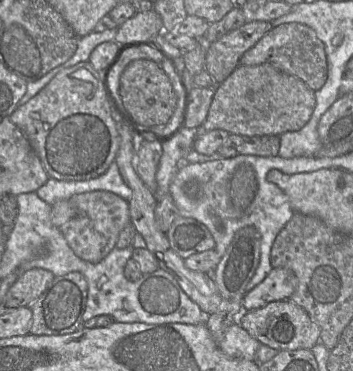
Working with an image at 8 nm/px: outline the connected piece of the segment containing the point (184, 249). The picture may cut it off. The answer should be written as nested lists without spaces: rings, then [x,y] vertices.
[[[176,218],[166,232],[166,237],[174,252],[183,259],[215,248],[210,231],[193,218]]]

